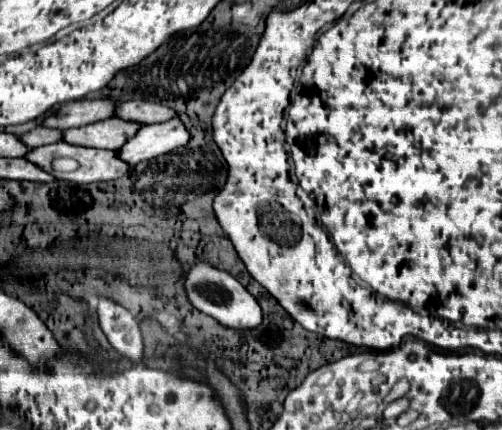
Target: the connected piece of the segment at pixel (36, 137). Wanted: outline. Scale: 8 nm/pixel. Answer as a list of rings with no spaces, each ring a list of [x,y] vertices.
[[[36,127],[24,135],[20,135],[20,141],[34,149],[34,147],[42,147],[42,145],[48,145],[48,143],[58,143],[60,141],[60,135],[62,131],[56,131],[56,129],[46,129],[46,127]]]

